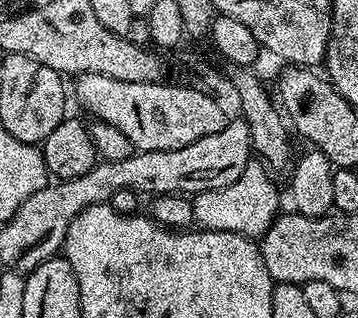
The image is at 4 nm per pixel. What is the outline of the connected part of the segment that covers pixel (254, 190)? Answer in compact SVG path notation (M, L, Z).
M250 161L247 169L231 185L214 191L202 191L192 196L194 220L207 231L230 231L250 237L260 237L279 214L274 176L260 162Z

